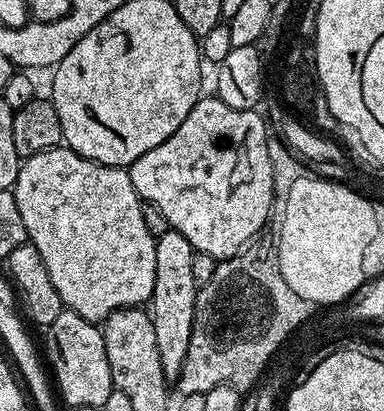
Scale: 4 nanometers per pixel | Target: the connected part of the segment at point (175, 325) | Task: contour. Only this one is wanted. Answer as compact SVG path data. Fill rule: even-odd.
M169 227L165 233L156 238L156 254L154 255L154 291L150 302L150 312L154 323L154 335L158 342L158 355L162 355L162 371L169 383L175 382L182 371L182 363L186 363L186 350L190 347L190 331L194 323L194 307L198 286L194 283L193 264L196 250L190 239Z

